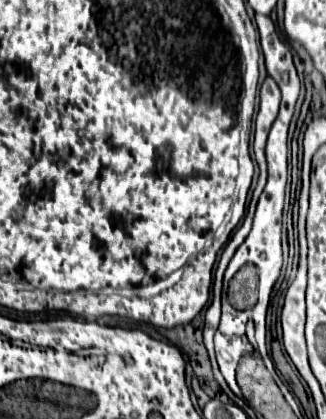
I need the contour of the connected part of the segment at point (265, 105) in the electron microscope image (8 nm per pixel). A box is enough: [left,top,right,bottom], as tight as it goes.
[254,77,280,179]

